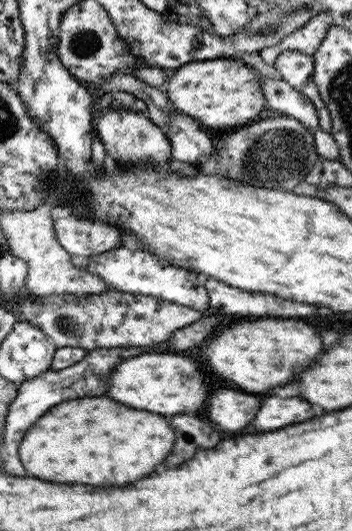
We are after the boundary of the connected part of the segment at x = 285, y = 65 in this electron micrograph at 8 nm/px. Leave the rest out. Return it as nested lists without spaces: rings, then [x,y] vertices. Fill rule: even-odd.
[[[290,49],[290,51],[282,51],[273,66],[282,75],[282,80],[289,83],[296,92],[311,99],[311,102],[317,107],[319,127],[326,133],[331,133],[332,118],[329,109],[324,100],[320,98],[313,80],[313,57]]]

